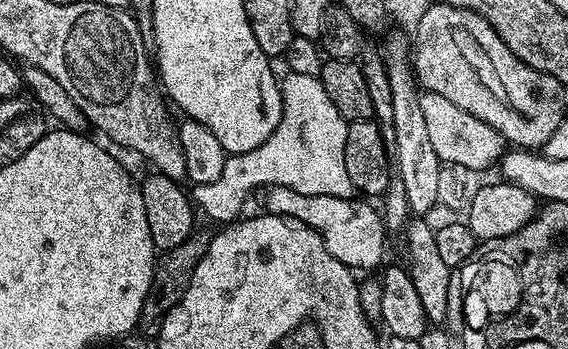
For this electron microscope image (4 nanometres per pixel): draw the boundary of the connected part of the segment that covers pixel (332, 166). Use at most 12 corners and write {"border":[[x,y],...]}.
{"border":[[321,77],[280,81],[282,118],[192,201],[239,220],[246,193],[355,196],[348,122]]}

